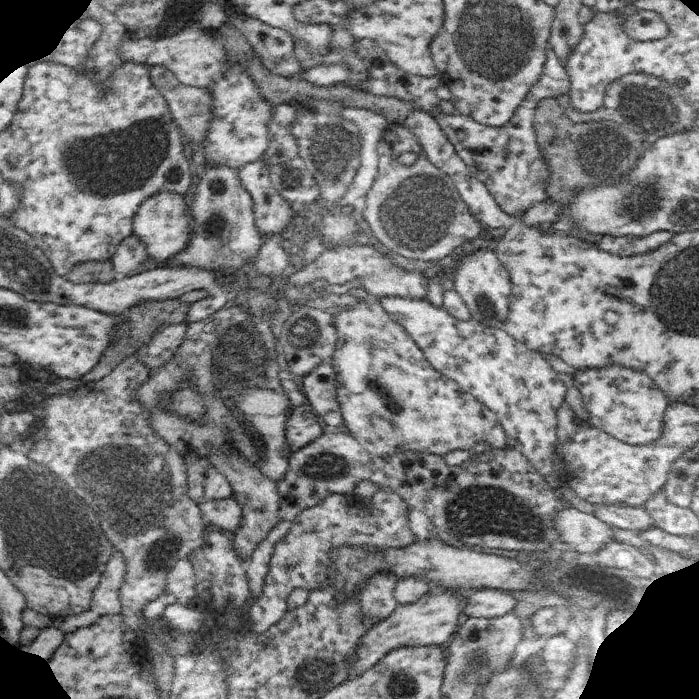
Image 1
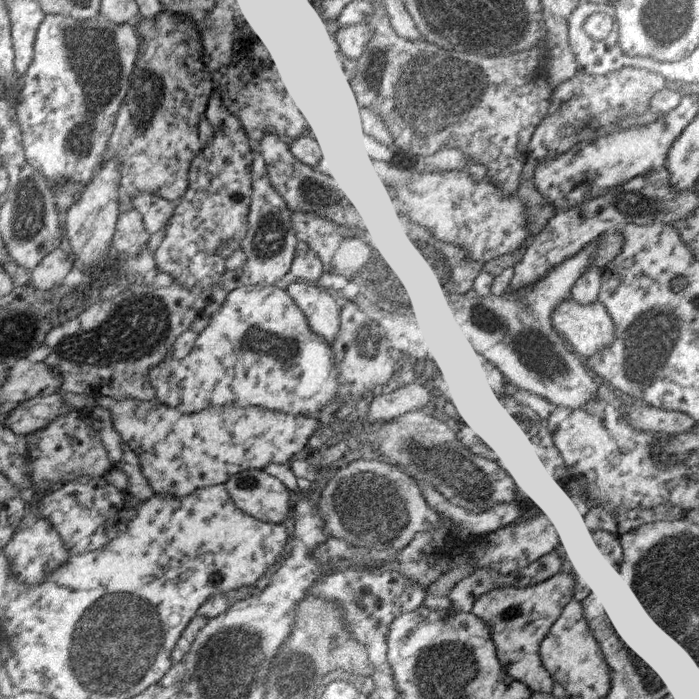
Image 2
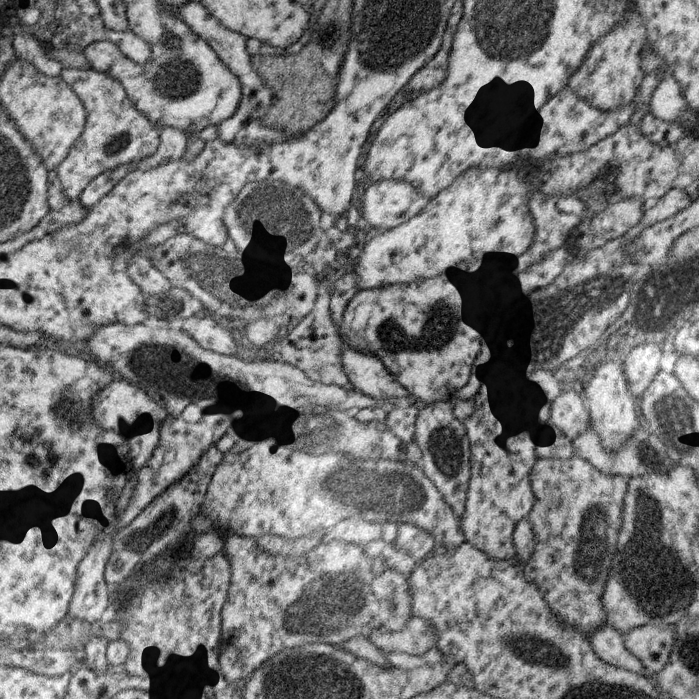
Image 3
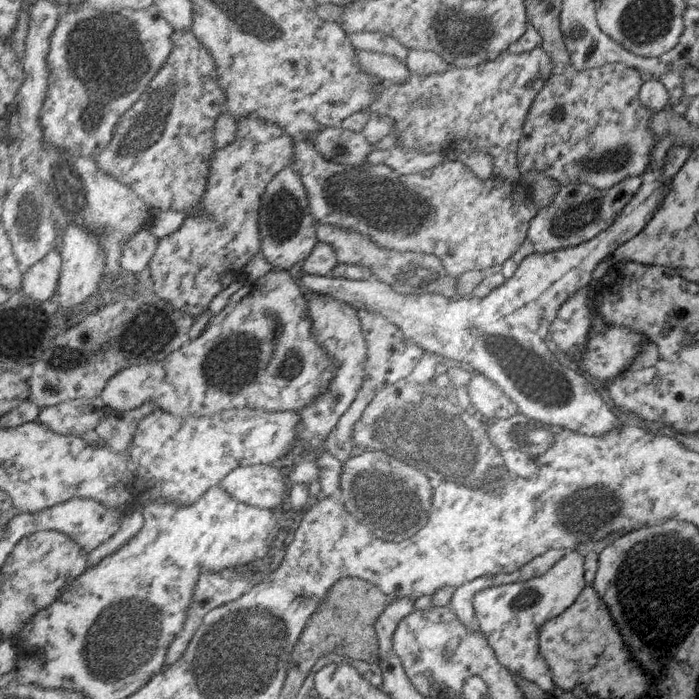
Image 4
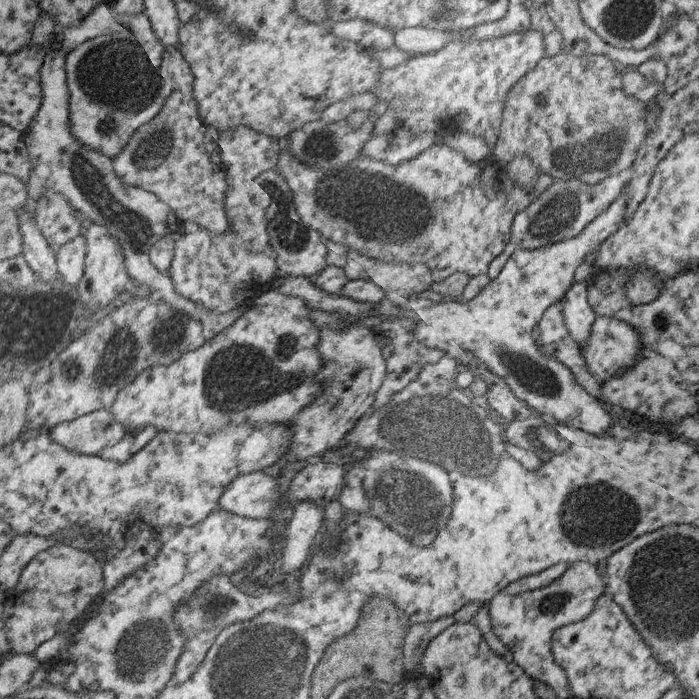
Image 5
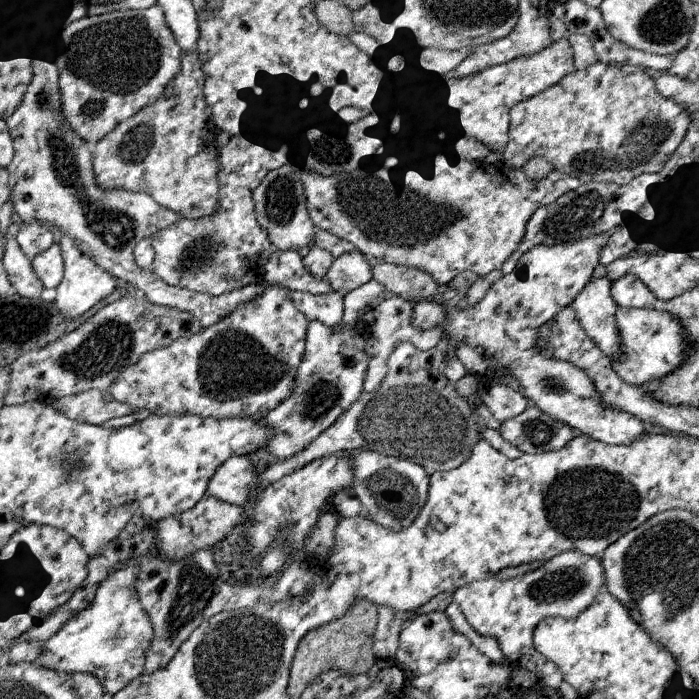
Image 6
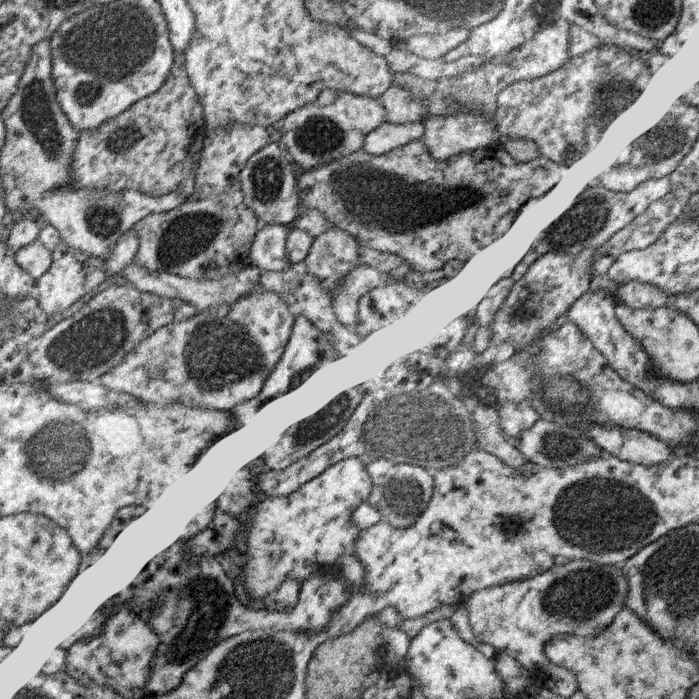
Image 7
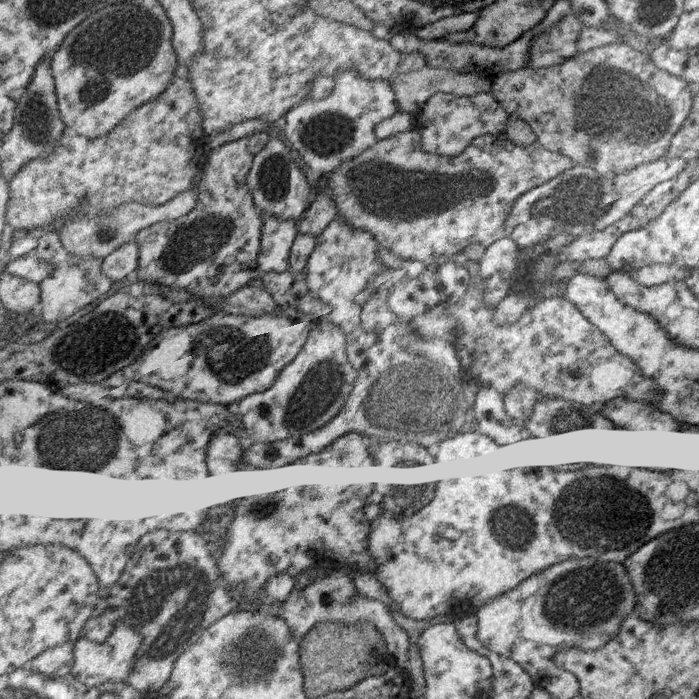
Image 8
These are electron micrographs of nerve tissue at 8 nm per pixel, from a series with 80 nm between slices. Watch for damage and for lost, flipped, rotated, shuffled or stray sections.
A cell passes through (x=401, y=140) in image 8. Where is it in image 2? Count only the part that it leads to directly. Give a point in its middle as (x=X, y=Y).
(x=478, y=216)

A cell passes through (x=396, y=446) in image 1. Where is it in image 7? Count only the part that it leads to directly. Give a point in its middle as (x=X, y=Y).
(x=222, y=356)

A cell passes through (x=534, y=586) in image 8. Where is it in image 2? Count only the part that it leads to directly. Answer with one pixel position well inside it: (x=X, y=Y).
(x=520, y=618)

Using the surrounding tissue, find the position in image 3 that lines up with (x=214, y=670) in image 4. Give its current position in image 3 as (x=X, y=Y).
(x=421, y=0)

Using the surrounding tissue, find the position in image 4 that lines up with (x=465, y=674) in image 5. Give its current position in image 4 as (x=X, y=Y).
(x=435, y=659)

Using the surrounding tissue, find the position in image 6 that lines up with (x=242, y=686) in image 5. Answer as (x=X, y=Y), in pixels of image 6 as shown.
(x=221, y=674)

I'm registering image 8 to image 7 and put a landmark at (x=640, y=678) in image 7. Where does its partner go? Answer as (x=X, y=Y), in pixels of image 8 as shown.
(x=637, y=679)

